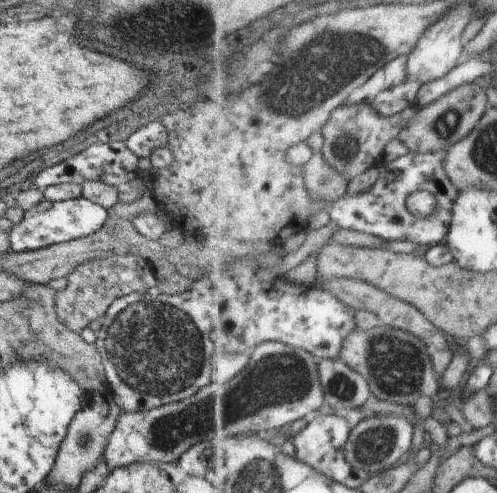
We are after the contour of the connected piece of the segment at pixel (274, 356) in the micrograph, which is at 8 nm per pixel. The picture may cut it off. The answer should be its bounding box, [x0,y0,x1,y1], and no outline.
[105,340,326,471]

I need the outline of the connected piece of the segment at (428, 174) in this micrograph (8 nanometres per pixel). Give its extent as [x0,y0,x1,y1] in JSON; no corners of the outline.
[332,149,461,249]

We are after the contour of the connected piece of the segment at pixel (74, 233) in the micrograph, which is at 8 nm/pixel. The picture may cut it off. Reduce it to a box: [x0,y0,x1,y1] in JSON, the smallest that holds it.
[9,196,109,254]

